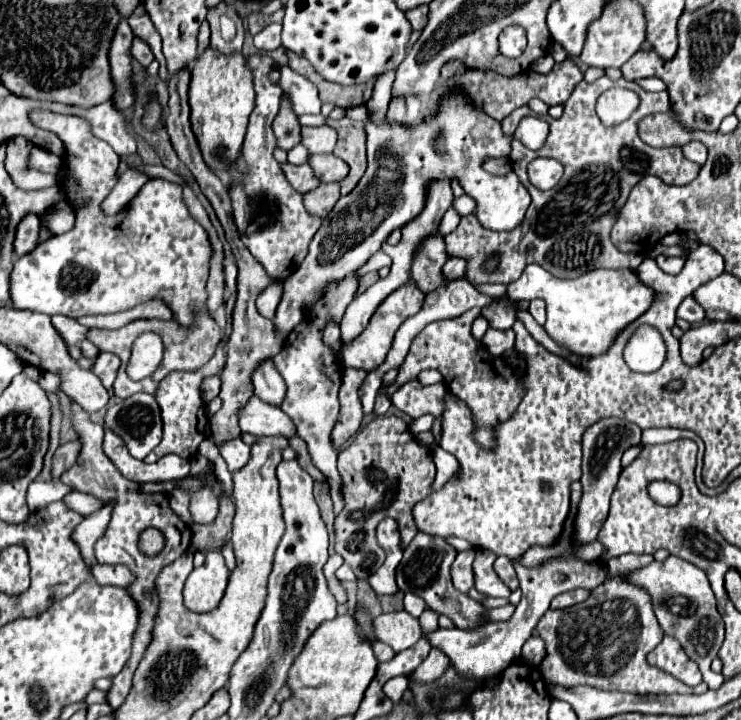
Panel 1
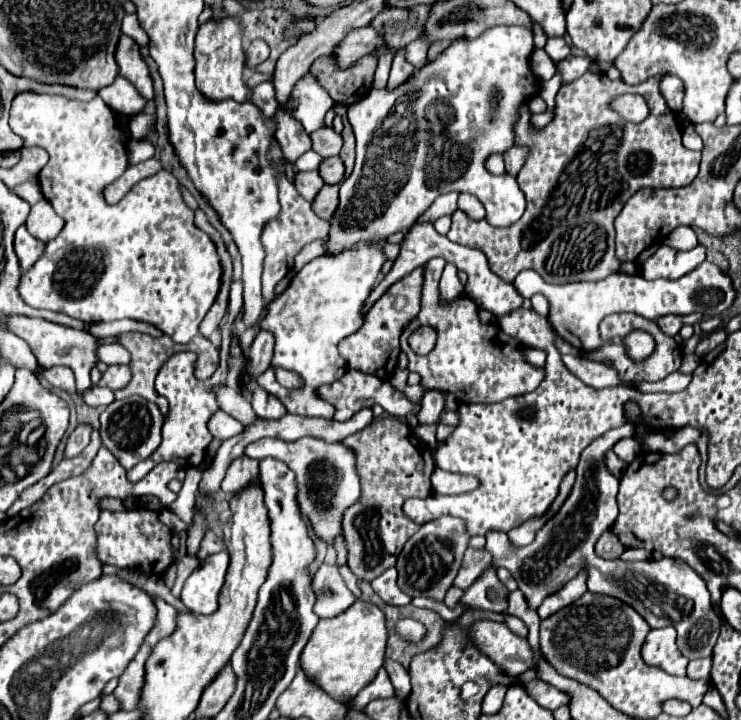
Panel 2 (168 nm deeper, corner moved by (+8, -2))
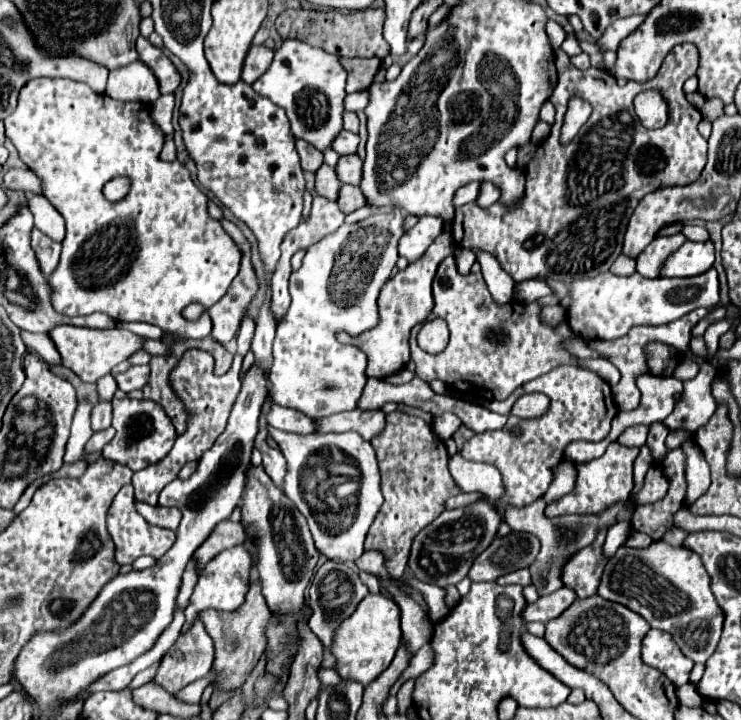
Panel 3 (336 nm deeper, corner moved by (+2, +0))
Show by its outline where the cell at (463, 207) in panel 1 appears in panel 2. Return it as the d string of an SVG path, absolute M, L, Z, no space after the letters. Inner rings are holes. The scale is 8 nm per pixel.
M462 193L458 197L458 209L462 209L470 219L484 219L484 207L482 203L474 197L474 195L468 195L468 193Z

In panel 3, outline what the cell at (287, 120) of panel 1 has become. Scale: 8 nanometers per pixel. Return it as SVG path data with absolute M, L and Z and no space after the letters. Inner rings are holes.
M298 139L298 141L296 141L296 149L298 149L298 155L300 155L300 161L302 161L302 169L304 169L304 171L316 173L316 171L320 169L320 165L324 163L324 161L322 161L324 155L322 155L318 149L314 149L310 143Z

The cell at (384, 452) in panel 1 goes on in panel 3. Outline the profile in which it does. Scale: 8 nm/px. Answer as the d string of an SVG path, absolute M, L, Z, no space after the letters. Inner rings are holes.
M402 411L388 415L388 425L382 435L372 439L372 447L378 455L382 473L384 505L376 515L368 537L366 549L376 549L386 555L386 567L392 577L402 577L406 571L410 545L418 531L430 525L444 509L446 501L458 493L458 485L448 471L448 451L442 439L436 437L432 425L422 417L414 417Z

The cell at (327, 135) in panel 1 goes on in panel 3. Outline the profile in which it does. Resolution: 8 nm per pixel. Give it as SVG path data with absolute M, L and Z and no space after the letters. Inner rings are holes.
M342 131L342 133L334 139L332 149L334 149L336 153L340 153L340 155L352 155L352 153L356 153L358 143L360 143L360 137L358 137L358 135L354 135L354 133L350 133L350 131Z

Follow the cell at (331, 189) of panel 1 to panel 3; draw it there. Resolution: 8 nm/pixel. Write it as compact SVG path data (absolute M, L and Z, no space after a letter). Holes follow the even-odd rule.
M342 185L340 195L338 195L338 205L340 205L340 209L348 215L348 213L364 207L364 205L366 205L366 197L364 197L364 193L360 191L360 187Z

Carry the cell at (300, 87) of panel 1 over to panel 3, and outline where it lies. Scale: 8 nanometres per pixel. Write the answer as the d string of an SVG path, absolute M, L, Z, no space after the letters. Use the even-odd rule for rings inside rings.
M282 39L282 47L276 49L272 65L252 87L258 95L268 97L286 111L296 139L308 141L322 153L330 149L334 137L342 131L346 69L340 65L340 57L320 47L298 39Z

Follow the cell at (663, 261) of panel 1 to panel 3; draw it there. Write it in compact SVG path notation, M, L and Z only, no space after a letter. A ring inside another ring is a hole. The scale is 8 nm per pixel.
M684 243L662 267L662 277L694 277L710 269L714 263L714 245L706 243Z

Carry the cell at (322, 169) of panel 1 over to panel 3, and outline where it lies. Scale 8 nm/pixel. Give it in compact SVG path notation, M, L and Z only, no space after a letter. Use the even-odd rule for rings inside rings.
M346 155L340 157L338 165L336 165L336 173L340 177L342 183L350 183L350 185L360 185L362 181L362 159L358 155Z

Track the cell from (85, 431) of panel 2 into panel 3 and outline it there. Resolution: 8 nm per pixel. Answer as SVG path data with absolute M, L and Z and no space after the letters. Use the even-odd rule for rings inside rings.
M100 401L92 409L92 429L102 431L102 429L108 429L110 425L112 425L112 405L110 401Z

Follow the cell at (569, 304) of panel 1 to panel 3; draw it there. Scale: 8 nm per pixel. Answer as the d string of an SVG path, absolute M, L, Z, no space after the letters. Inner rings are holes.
M708 269L702 275L686 279L646 279L638 273L630 277L618 277L606 271L592 279L574 281L570 295L574 303L572 315L568 309L568 323L572 321L572 331L586 339L618 339L636 325L666 325L698 307L714 309L720 301L716 269Z

